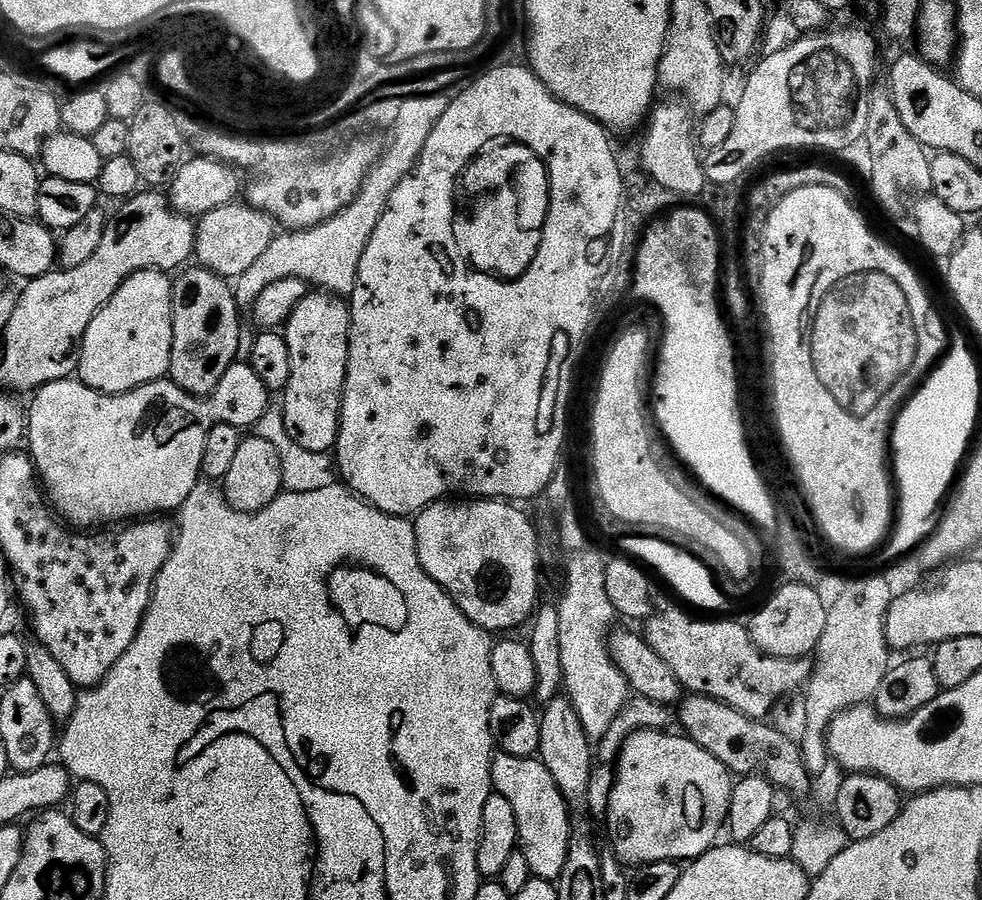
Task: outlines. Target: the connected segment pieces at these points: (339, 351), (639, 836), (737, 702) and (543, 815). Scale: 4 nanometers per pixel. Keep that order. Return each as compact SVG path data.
M323 290L309 291L298 302L282 331L290 346L290 382L282 393L282 411L290 438L305 450L331 453L340 433L340 411L348 369L352 313L339 296Z
M639 731L633 733L625 742L624 747L619 754L618 763L615 765L616 781L612 784L612 793L608 796L608 832L612 835L611 851L616 853L616 857L620 863L625 866L645 866L652 863L662 862L663 860L671 860L677 862L691 862L698 859L702 854L706 854L717 843L716 840L725 831L728 822L728 811L730 810L730 798L732 797L732 785L734 783L733 773L728 771L726 766L722 766L722 762L718 762L718 758L714 758L714 754L710 754L706 750L702 750L702 746L698 746L684 734L672 736L667 731Z
M683 607L680 608L672 608L669 612L653 611L643 621L642 635L650 650L674 670L674 678L678 678L681 689L720 700L753 720L764 720L775 710L779 700L794 695L796 691L799 693L812 679L814 664L811 659L787 660L767 656L756 649L743 623L720 620L724 618L695 620L683 612Z
M497 751L492 758L492 786L495 795L506 798L506 802L510 802L510 807L514 809L514 818L518 818L518 851L526 854L533 877L559 881L562 866L566 866L574 820L554 778L550 778L550 770L546 770L539 758L514 758Z

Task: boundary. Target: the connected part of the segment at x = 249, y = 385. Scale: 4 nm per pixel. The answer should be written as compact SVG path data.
M235 362L229 366L229 369L222 375L222 380L218 382L217 388L207 398L191 396L186 390L180 389L168 378L155 380L146 386L138 386L129 392L119 392L116 396L110 396L107 392L94 390L89 384L84 383L79 378L59 380L37 388L31 397L32 405L30 403L27 405L28 431L26 433L26 448L31 455L33 464L36 465L37 477L43 491L46 493L47 499L50 501L51 507L69 525L75 526L80 530L96 530L99 529L96 528L99 524L117 523L116 525L119 525L121 522L132 522L137 518L156 518L161 514L168 514L164 512L175 513L184 505L186 498L190 498L190 494L195 490L197 484L201 483L202 454L206 454L206 438L214 425L229 424L241 430L247 430L247 428L248 430L255 429L258 420L269 410L270 401L268 399L270 399L268 388L262 386L262 378L258 378L258 374L254 374L254 370L249 363Z

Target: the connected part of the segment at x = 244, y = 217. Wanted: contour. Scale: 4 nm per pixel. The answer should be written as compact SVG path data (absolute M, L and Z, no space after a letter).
M233 202L218 206L218 210L210 210L205 216L199 217L194 260L199 267L232 282L237 276L246 274L250 266L254 266L255 260L266 251L266 246L270 246L277 234L277 225L264 213L248 207L247 203Z

